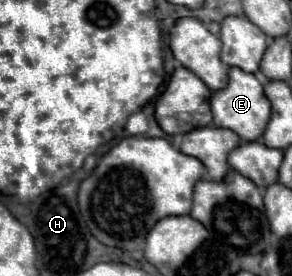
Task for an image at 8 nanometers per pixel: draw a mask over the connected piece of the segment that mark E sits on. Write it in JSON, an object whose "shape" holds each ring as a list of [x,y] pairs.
{"shape":[[[238,67],[230,69],[228,85],[222,91],[212,93],[210,107],[212,107],[212,119],[214,119],[212,123],[216,127],[224,127],[238,133],[242,141],[258,141],[270,119],[270,101],[264,95],[262,83],[254,75],[246,71],[238,71]]]}

